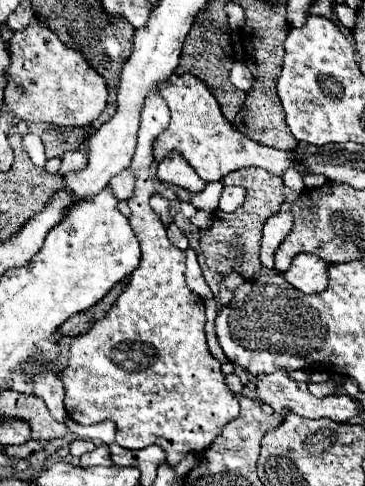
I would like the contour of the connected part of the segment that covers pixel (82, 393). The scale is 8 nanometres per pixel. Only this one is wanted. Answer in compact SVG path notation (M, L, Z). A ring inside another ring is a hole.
M151 91L141 115L137 151L129 165L129 169L135 173L135 189L127 201L131 207L129 221L141 241L141 263L129 277L125 291L119 295L107 315L99 319L87 333L73 337L69 347L69 363L59 371L59 379L65 387L65 409L73 421L81 425L95 425L105 419L113 421L117 425L117 445L125 449L145 449L149 445L159 445L167 453L167 463L175 467L187 453L205 451L221 433L225 423L239 415L239 403L223 381L225 375L221 373L221 363L209 353L205 339L203 299L193 295L183 279L185 251L169 243L165 225L149 205L149 199L155 193L151 143L159 133L165 131L167 123L167 103L157 91Z

